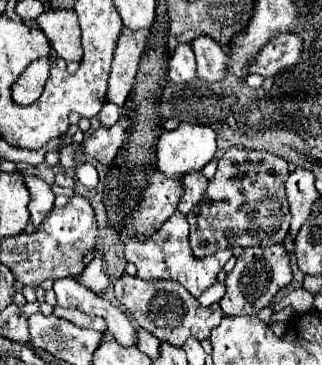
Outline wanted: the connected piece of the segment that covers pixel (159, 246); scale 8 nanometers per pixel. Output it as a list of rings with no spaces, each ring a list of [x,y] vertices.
[[[175,211],[153,237],[143,241],[127,239],[127,245],[125,245],[125,259],[137,267],[137,277],[177,281],[195,297],[199,297],[207,287],[217,283],[217,275],[221,273],[223,265],[229,261],[231,255],[233,251],[225,249],[225,251],[217,251],[211,257],[197,259],[189,247],[189,223],[185,215],[181,215],[179,211]]]

